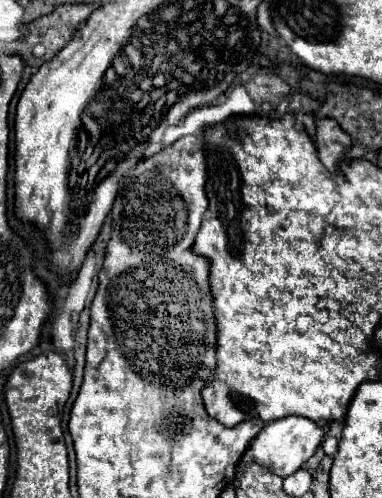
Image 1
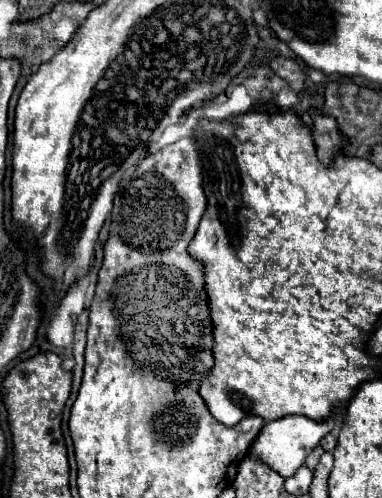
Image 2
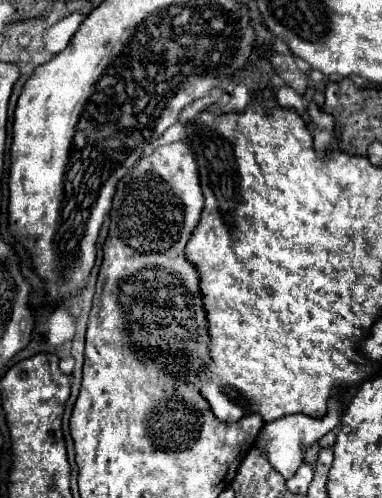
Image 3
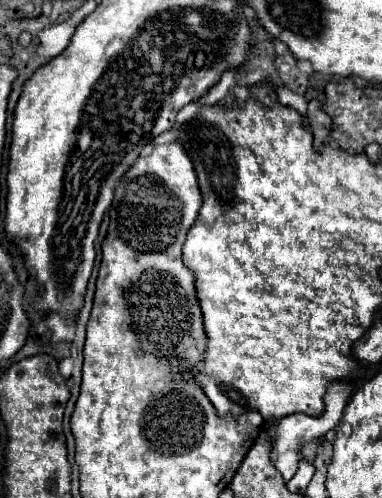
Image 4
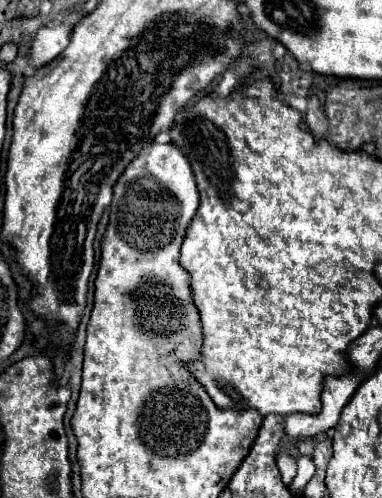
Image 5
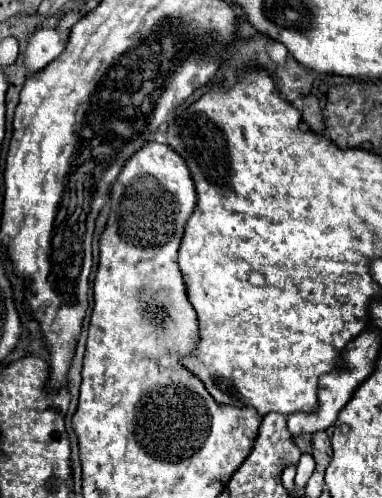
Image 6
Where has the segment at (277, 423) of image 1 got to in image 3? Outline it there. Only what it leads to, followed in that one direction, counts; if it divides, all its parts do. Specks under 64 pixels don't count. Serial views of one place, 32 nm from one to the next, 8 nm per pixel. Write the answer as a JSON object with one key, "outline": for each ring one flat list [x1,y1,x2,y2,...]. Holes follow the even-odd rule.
{"outline":[[332,400,332,404,328,404,328,416,324,416,324,420,312,420,310,416,300,416,300,414,292,414,292,416,284,416,280,420,274,420,274,422,268,422,262,432,260,432,260,438,258,438,258,446,266,450,268,454,268,460,270,464,288,480,296,474,298,466,304,462,304,450,318,442,326,432,330,432,332,428,338,426,340,422,340,416,342,416,342,408,344,408,344,402,342,400]]}

